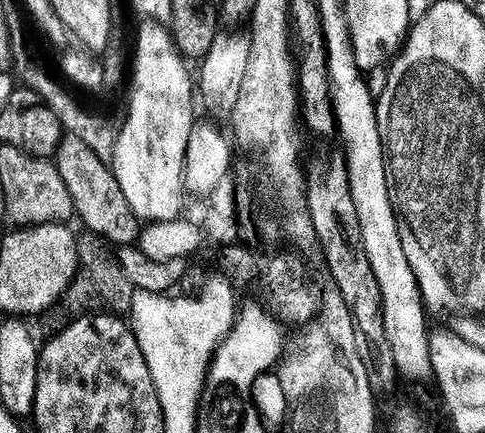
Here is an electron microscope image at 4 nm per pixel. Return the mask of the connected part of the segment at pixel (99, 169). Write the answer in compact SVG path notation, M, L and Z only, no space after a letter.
M63 136L62 146L56 154L56 166L60 171L60 179L64 179L64 187L68 187L68 195L72 195L74 212L79 222L82 220L96 236L111 241L114 247L133 246L139 240L138 216L132 207L128 207L128 199L124 199L124 193L120 191L118 178L80 139Z

